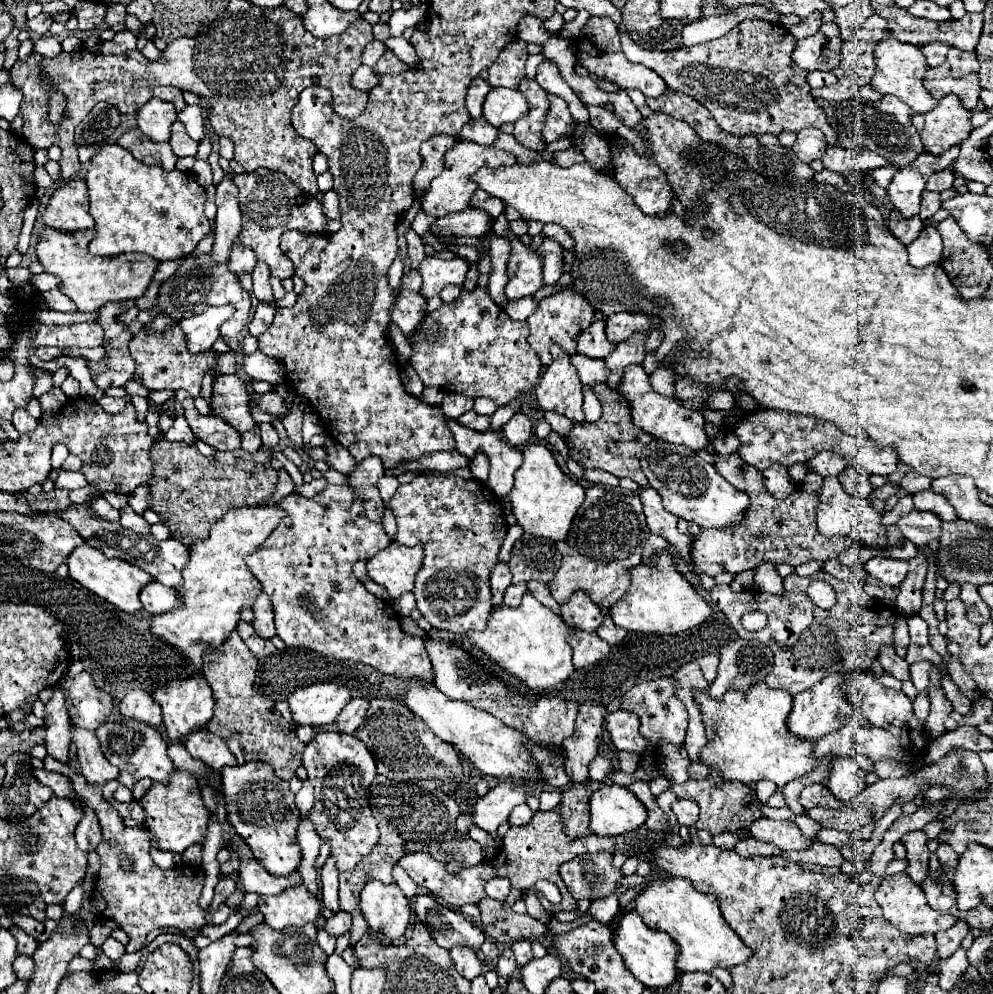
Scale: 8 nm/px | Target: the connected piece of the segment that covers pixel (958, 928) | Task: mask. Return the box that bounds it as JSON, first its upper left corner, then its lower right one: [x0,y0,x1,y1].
[936,920,970,958]

